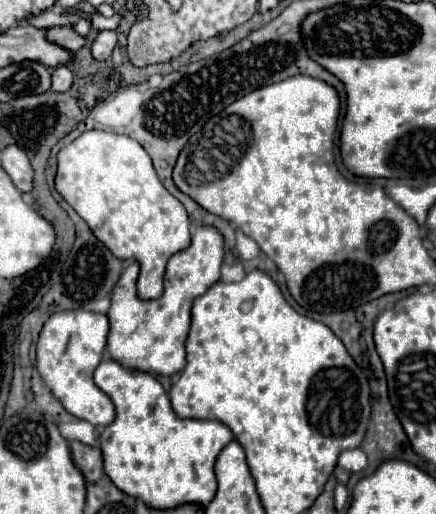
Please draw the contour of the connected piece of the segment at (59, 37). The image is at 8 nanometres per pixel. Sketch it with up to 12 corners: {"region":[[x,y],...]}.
{"region":[[71,26],[47,30],[47,42],[73,50],[85,44]]}

